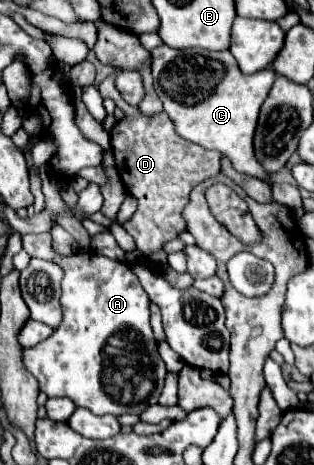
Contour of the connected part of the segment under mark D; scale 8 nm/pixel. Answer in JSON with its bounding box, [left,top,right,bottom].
[99,74,221,256]

